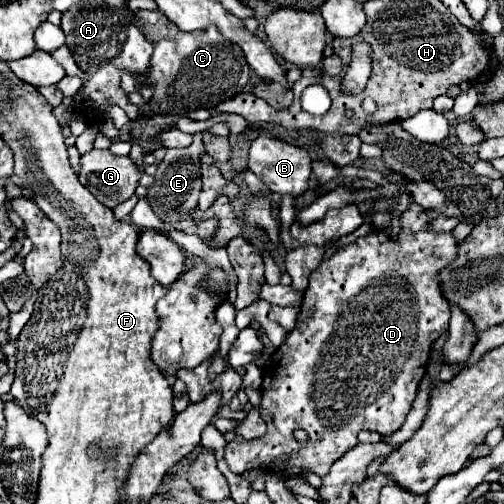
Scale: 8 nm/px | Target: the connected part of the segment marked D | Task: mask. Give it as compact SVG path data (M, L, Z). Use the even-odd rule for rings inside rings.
M425 227L421 231L401 229L395 239L387 233L383 233L383 231L375 231L371 235L359 237L355 243L339 245L335 249L335 253L329 259L325 259L321 263L321 267L317 267L309 275L309 287L303 293L297 325L287 335L285 343L279 349L275 349L273 357L267 361L267 365L263 369L259 413L261 413L263 421L267 423L267 433L259 439L253 439L253 441L245 441L243 437L235 437L231 443L227 443L225 459L229 463L229 469L237 475L243 475L243 473L253 471L253 469L263 469L263 471L267 469L267 471L275 471L279 475L279 479L287 479L287 477L303 475L303 473L315 473L315 475L321 477L321 475L327 475L327 471L331 469L331 463L335 463L335 459L341 459L347 451L351 451L351 447L355 447L359 443L357 441L359 431L369 429L369 431L377 431L381 435L391 435L391 433L399 431L401 425L405 423L405 417L407 417L413 401L415 401L419 383L421 383L423 375L427 373L427 363L429 363L429 357L431 357L431 345L435 343L435 339L441 333L449 331L449 303L443 299L443 293L439 291L439 271L443 271L443 267L451 259L455 259L457 245L459 245L459 241L453 237L453 233L441 233L441 231L435 231L431 227ZM295 429L303 429L307 433L309 439L307 439L305 445L301 445L293 437Z

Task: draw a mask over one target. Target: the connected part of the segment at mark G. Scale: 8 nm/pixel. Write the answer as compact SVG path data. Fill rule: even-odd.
M93 149L81 157L81 183L109 209L135 193L141 175L141 169L127 155L113 155L109 149Z

